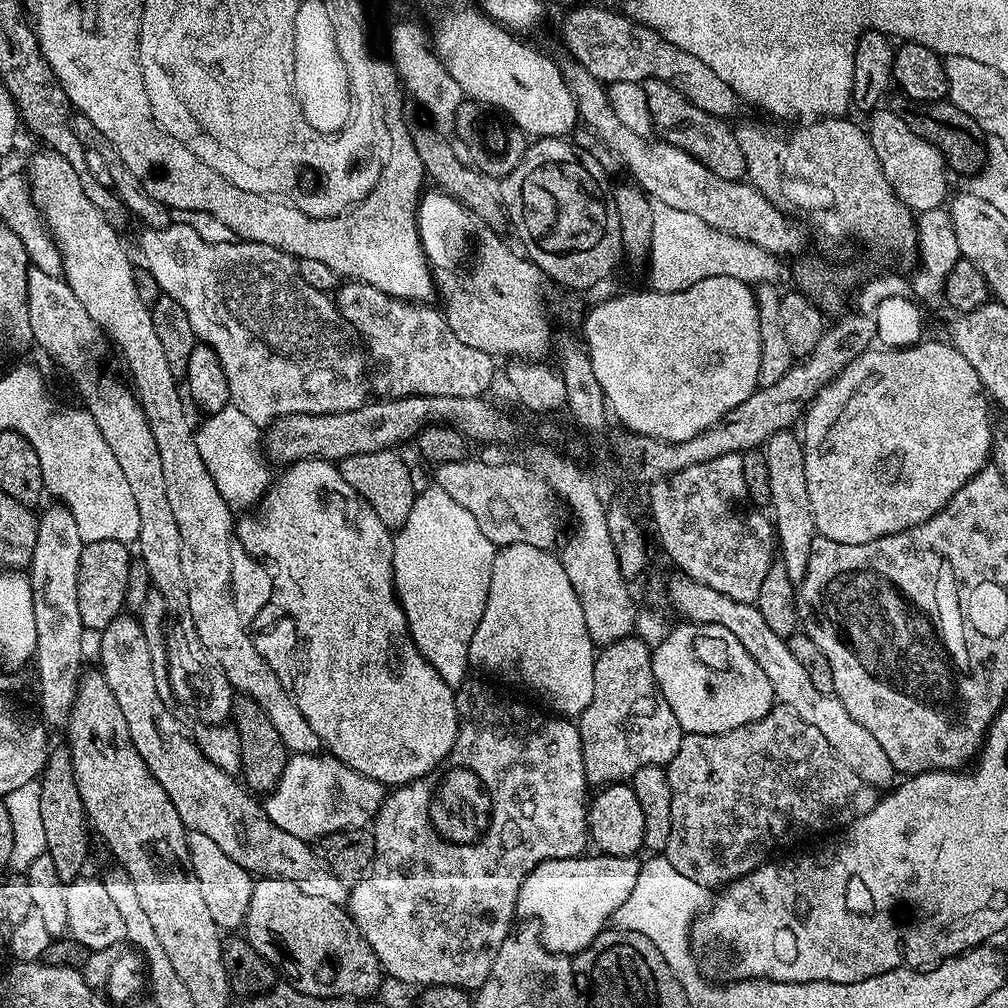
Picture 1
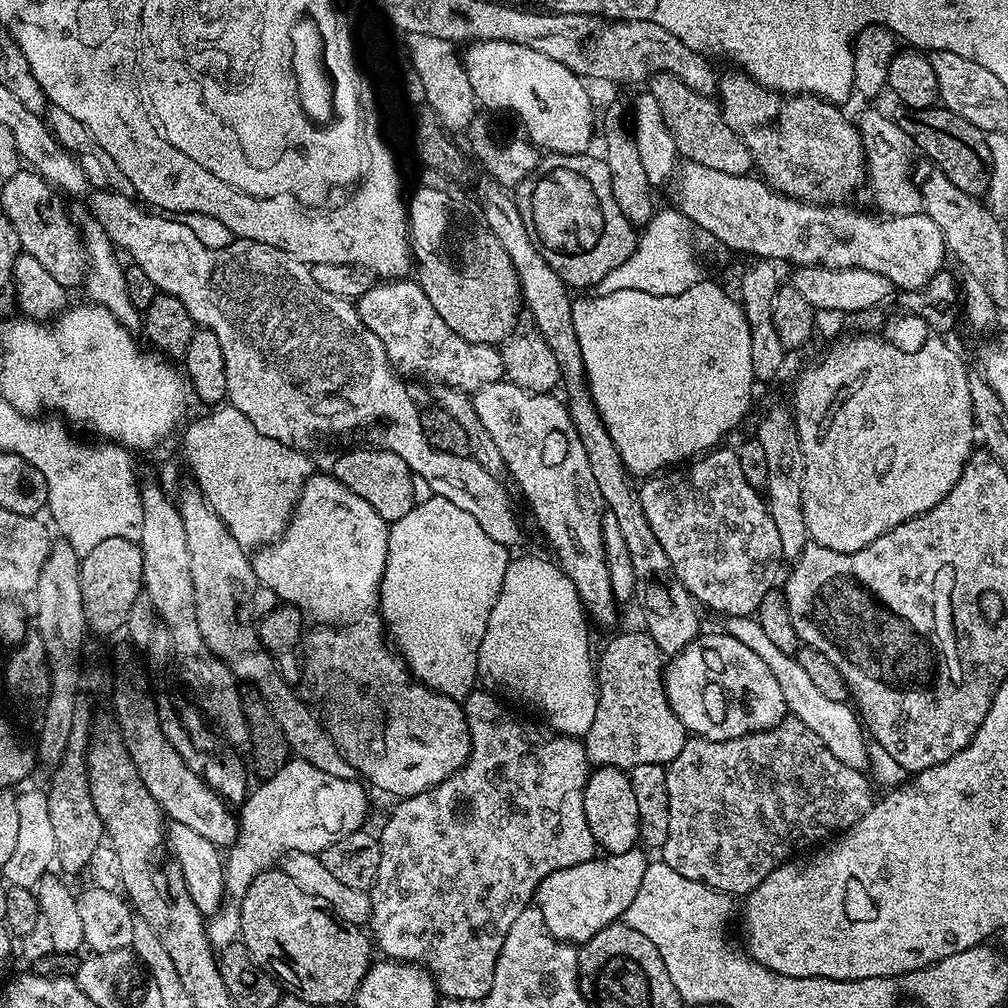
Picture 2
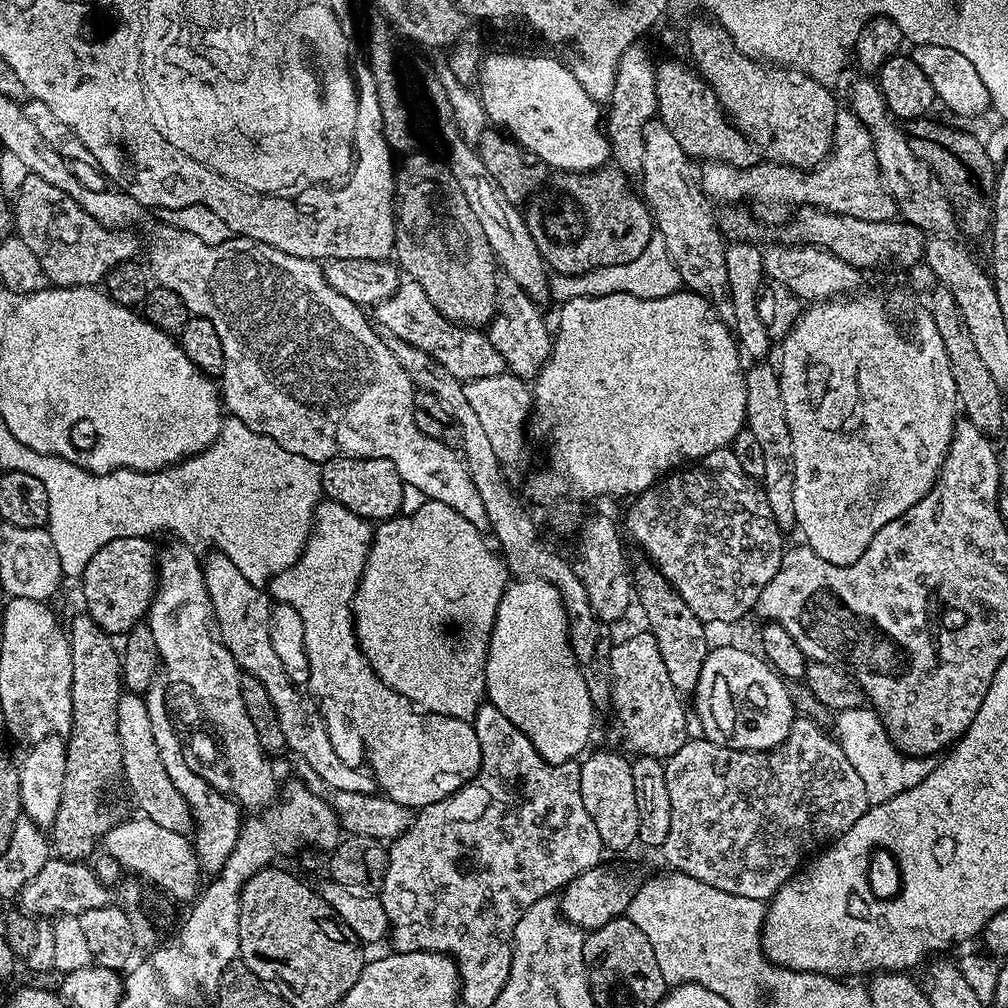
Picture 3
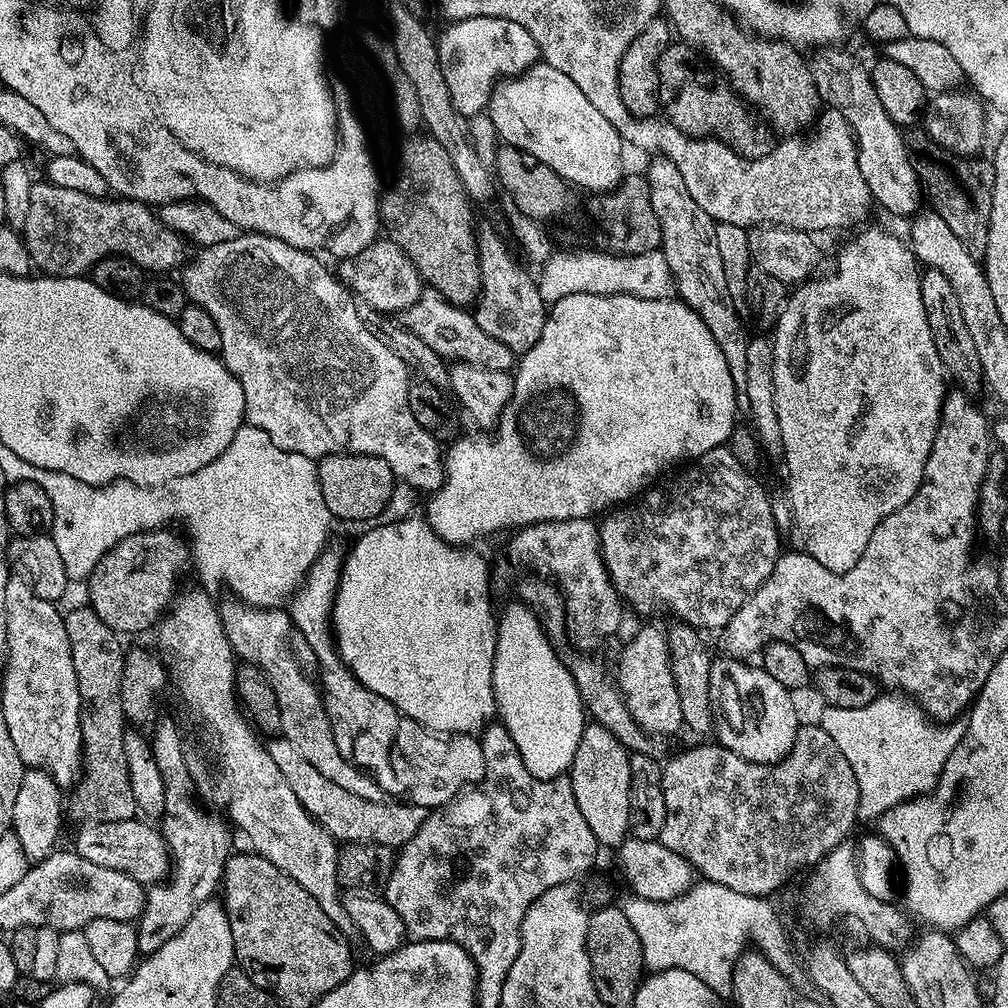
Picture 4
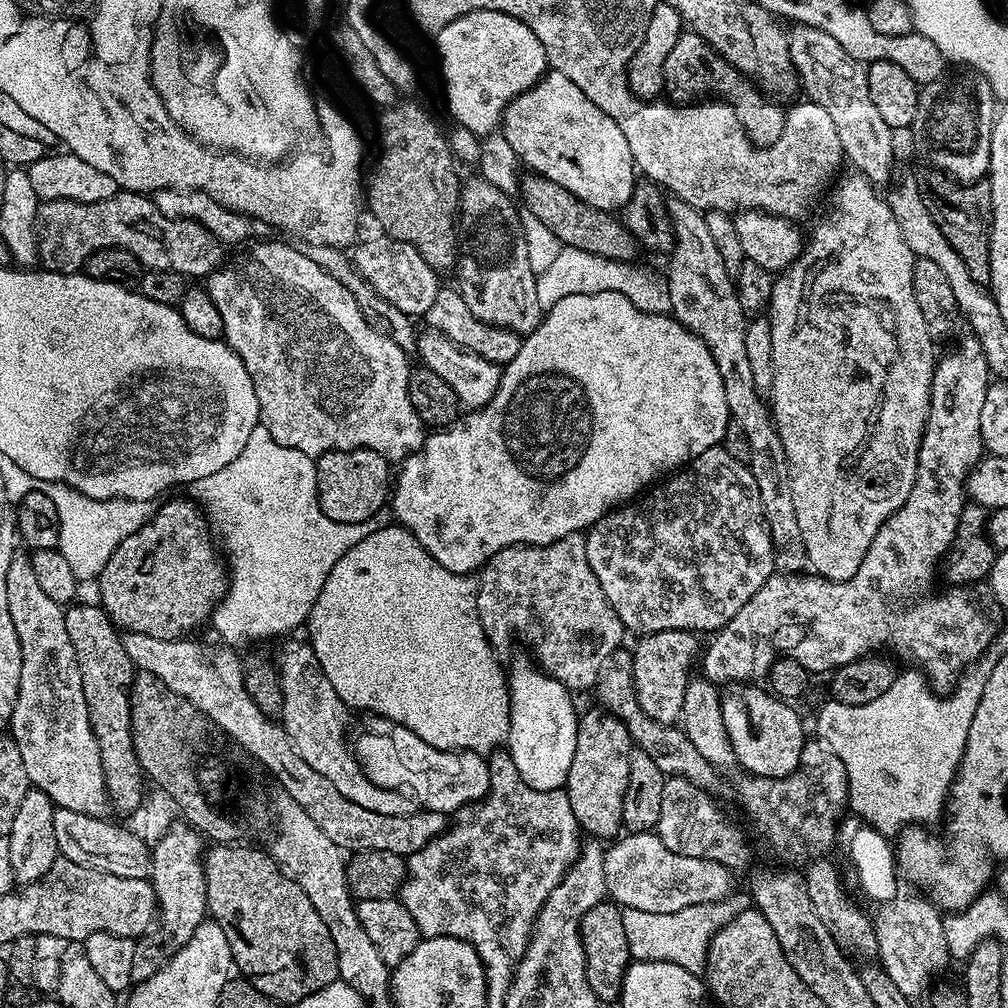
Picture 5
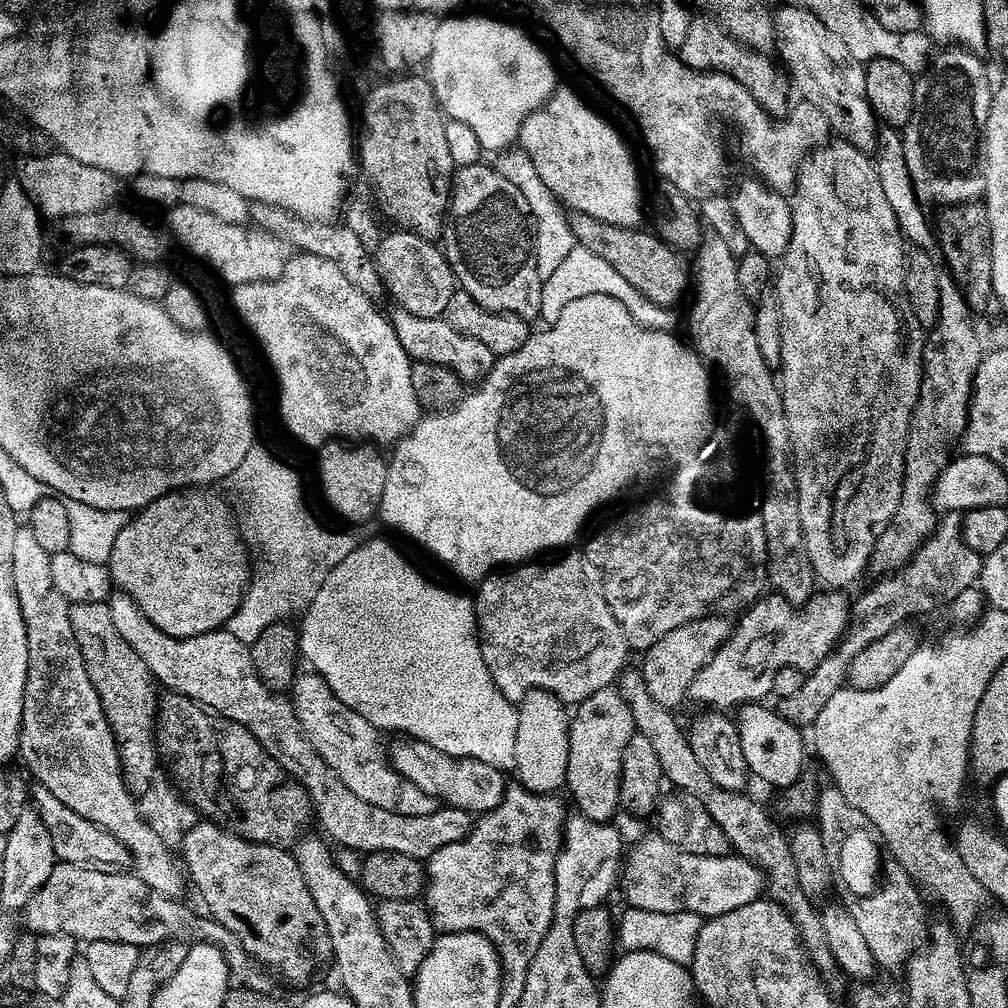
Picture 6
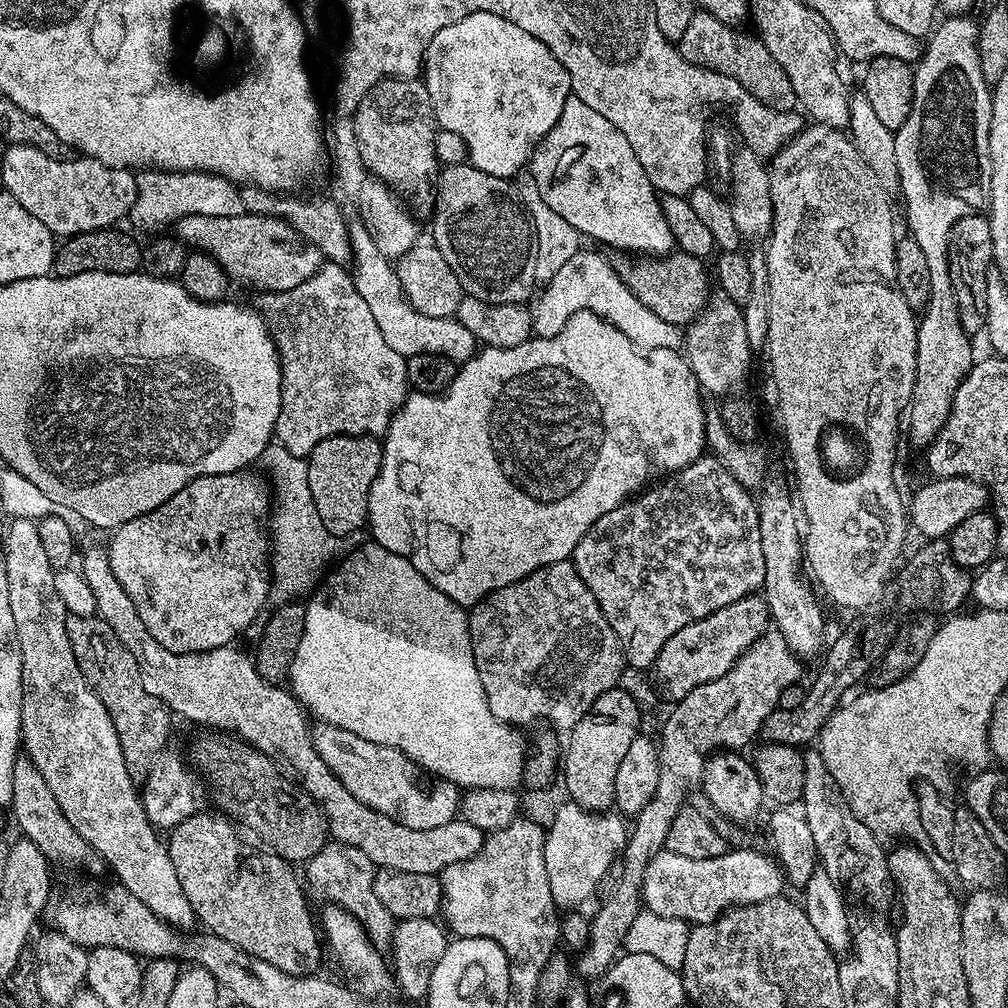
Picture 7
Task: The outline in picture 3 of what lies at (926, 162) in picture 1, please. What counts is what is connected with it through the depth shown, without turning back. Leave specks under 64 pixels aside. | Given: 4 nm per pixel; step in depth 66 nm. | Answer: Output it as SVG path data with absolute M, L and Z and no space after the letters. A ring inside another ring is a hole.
M851 110L837 111L836 130L833 133L832 137L832 151L829 152L828 155L825 156L824 159L821 160L820 163L817 164L816 167L811 170L801 170L799 168L792 168L789 164L773 164L771 162L761 162L755 164L754 166L750 166L749 168L735 168L734 166L730 166L729 164L713 164L711 162L708 162L705 163L701 168L704 169L702 169L701 172L699 169L698 184L706 196L708 194L710 196L713 196L713 198L716 200L726 200L728 201L726 202L728 204L744 202L740 200L749 200L750 203L758 206L762 210L770 210L768 216L772 220L776 219L777 217L785 217L785 219L787 219L789 217L790 212L787 212L787 210L784 208L792 208L791 210L796 210L799 209L801 206L823 208L829 212L843 212L845 216L853 216L854 218L862 218L863 220L880 220L880 211L882 211L884 208L891 209L894 204L892 197L889 196L888 193L884 190L884 186L876 166L876 154L872 151L872 134L868 131L868 127L864 125L864 123L861 122L860 119L857 118L857 116L853 114L853 112L851 112Z

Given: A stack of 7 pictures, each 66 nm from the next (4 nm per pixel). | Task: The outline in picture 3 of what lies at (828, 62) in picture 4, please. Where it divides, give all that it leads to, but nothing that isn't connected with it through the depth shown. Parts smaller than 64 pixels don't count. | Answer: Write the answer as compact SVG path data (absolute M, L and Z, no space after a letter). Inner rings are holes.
M872 78L860 79L864 80L854 81L852 93L848 96L849 102L852 103L849 104L850 110L872 134L872 151L876 154L876 166L885 192L892 197L895 207L897 209L900 207L899 215L905 221L924 230L933 228L936 231L933 233L936 234L952 234L956 224L958 228L958 216L948 191L944 189L944 183L914 154L907 135L901 129L899 132L895 128L897 125L884 104L884 96L879 90L877 81Z

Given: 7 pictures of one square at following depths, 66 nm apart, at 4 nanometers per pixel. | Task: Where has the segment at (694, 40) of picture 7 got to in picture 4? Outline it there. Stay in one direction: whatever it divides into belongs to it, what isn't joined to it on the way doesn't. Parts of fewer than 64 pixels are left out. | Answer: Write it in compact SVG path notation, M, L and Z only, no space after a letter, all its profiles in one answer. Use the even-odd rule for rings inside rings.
M683 42L669 44L662 58L658 58L658 82L663 115L687 136L723 138L739 156L745 156L747 160L762 158L772 151L773 133L767 127L759 128L752 121L753 113L733 92L728 79L720 75L697 49L689 48Z

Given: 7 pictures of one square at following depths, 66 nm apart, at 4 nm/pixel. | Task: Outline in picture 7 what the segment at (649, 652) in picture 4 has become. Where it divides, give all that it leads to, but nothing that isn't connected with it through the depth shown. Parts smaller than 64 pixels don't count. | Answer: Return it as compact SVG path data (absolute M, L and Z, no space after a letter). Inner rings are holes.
M763 595L738 598L738 602L722 606L722 610L714 610L714 614L698 622L690 622L690 626L682 626L682 630L669 638L662 650L658 650L658 658L652 664L650 675L660 683L660 692L668 702L686 698L686 694L698 685L722 678L722 674L736 664L736 659L759 636L764 635L769 624L768 604Z

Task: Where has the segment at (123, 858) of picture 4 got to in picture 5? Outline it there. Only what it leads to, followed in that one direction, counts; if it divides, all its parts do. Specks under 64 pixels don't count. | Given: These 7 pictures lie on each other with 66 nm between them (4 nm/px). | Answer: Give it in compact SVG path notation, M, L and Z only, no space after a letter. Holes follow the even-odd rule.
M56 808L54 811L54 842L56 851L70 862L89 864L122 878L145 879L150 869L150 848L142 838L138 838L127 827L119 828L108 818L87 816L74 810Z

